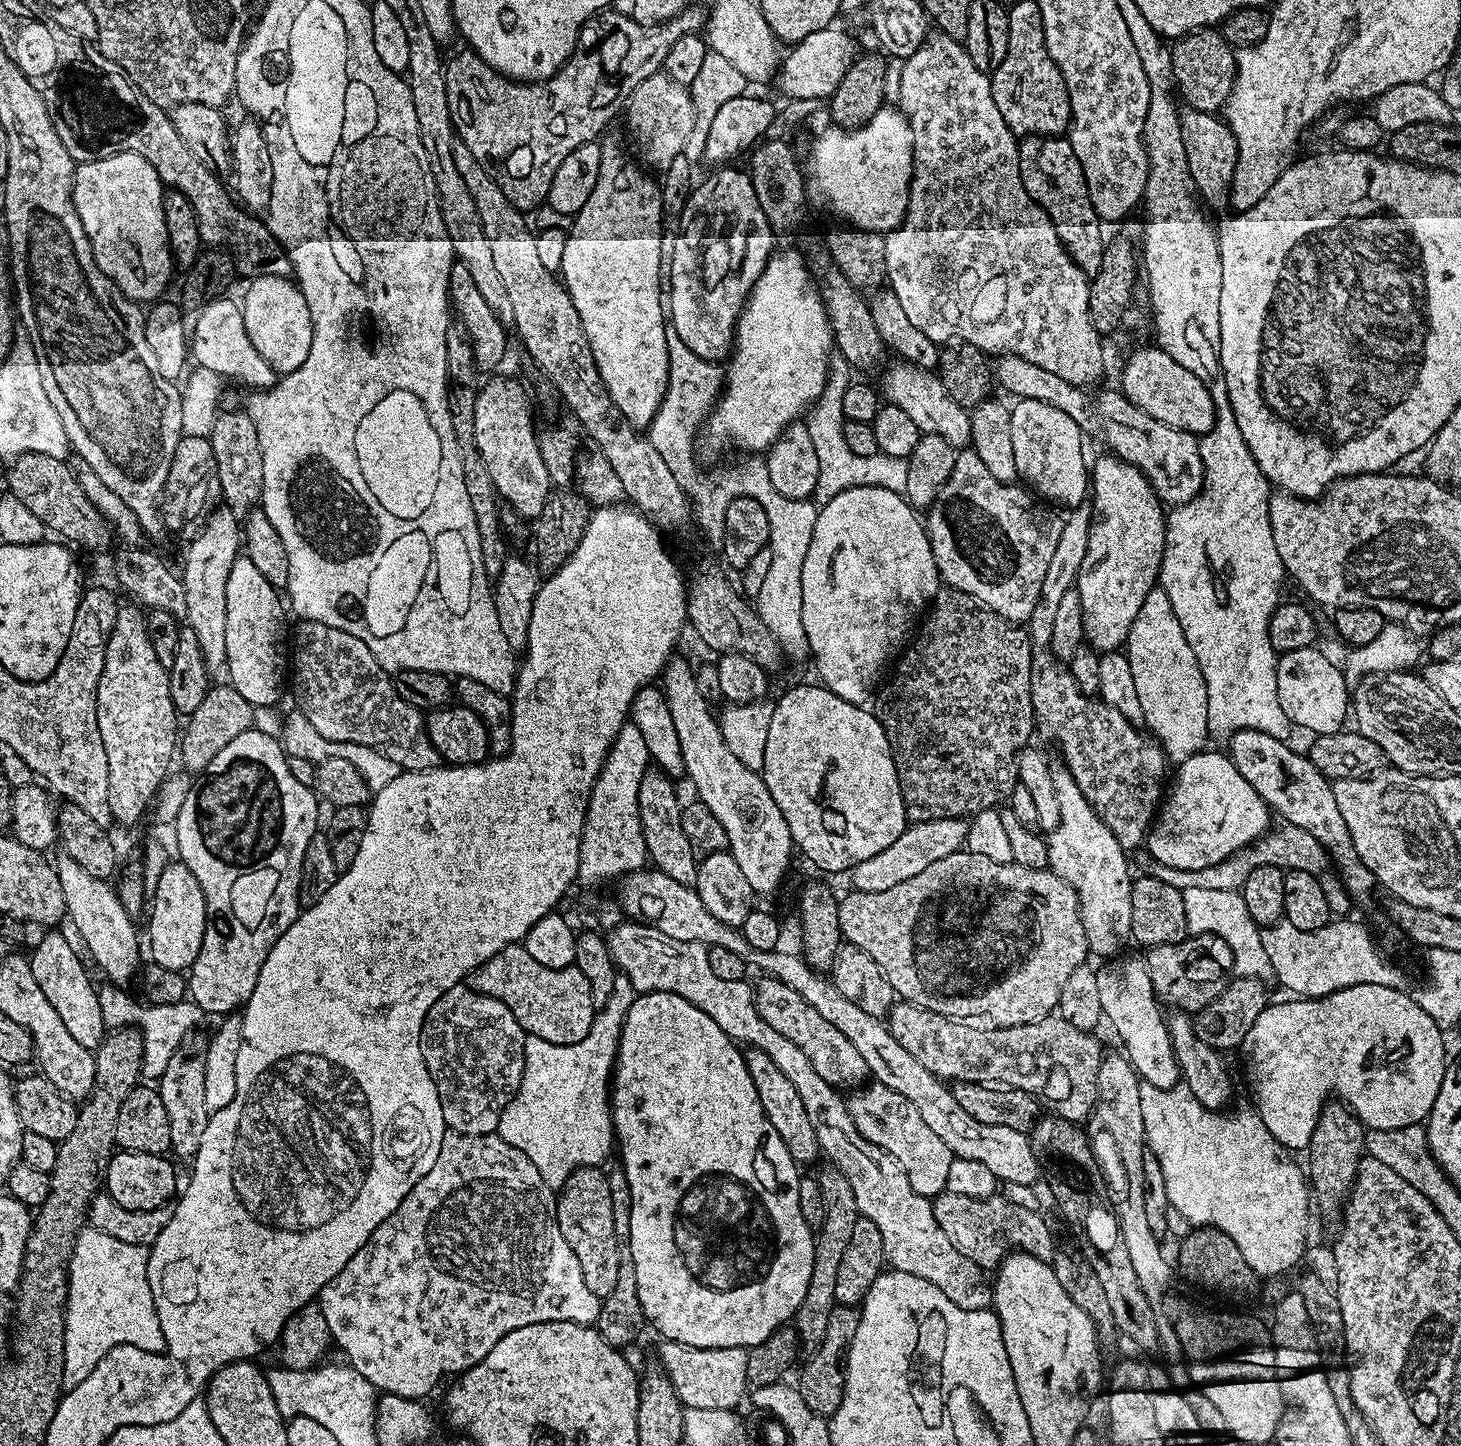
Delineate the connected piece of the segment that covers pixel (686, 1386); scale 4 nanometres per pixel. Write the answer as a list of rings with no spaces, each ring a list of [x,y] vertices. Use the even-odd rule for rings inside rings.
[[[664,1340],[661,1345],[658,1363],[670,1382],[674,1382],[674,1390],[684,1407],[735,1409],[743,1396],[745,1399],[750,1388],[746,1378],[747,1348],[695,1348],[677,1340]]]

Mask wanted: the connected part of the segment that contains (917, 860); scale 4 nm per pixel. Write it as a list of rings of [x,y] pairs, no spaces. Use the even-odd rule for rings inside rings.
[[[943,816],[938,820],[909,823],[904,833],[894,838],[894,842],[890,842],[890,846],[886,846],[882,854],[874,854],[874,858],[866,858],[866,862],[858,862],[858,866],[851,868],[851,887],[858,892],[890,890],[890,886],[898,886],[898,882],[906,882],[906,878],[914,878],[914,874],[922,874],[922,870],[938,862],[938,858],[946,858],[961,851],[967,839],[968,820],[958,816]]]

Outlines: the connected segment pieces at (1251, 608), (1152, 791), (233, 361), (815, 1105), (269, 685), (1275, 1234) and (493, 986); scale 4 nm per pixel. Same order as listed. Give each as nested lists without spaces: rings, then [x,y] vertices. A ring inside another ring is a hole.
[[[1223,386],[1212,388],[1212,401],[1216,404],[1216,421],[1207,434],[1199,437],[1202,466],[1204,467],[1204,486],[1198,495],[1186,504],[1179,504],[1167,513],[1164,522],[1164,553],[1160,567],[1159,587],[1166,590],[1166,598],[1170,598],[1170,606],[1174,606],[1174,615],[1178,618],[1178,626],[1182,626],[1182,634],[1186,634],[1186,642],[1190,642],[1190,650],[1194,650],[1194,658],[1204,675],[1206,682],[1206,698],[1208,699],[1208,730],[1213,737],[1224,736],[1231,738],[1235,732],[1256,730],[1262,734],[1270,734],[1270,738],[1282,741],[1289,739],[1288,735],[1294,732],[1294,725],[1286,718],[1286,710],[1282,710],[1282,702],[1278,702],[1278,678],[1276,677],[1276,662],[1278,654],[1270,642],[1268,627],[1270,618],[1274,614],[1276,605],[1281,603],[1280,583],[1286,580],[1284,563],[1278,558],[1278,546],[1274,546],[1274,534],[1270,530],[1270,514],[1268,513],[1268,498],[1270,485],[1262,474],[1258,462],[1250,454],[1242,432],[1238,430],[1238,422],[1234,418],[1231,408],[1228,407],[1228,392]]]
[[[1081,506],[1071,509],[1072,516],[1063,521],[1058,534],[1058,547],[1050,557],[1050,566],[1046,569],[1046,579],[1042,581],[1042,594],[1038,598],[1038,606],[1034,606],[1034,614],[1026,622],[1028,637],[1032,639],[1032,714],[1035,723],[1060,747],[1063,767],[1078,784],[1078,790],[1086,796],[1086,802],[1102,818],[1125,850],[1132,850],[1145,843],[1146,833],[1158,812],[1162,800],[1160,783],[1164,780],[1164,764],[1166,757],[1163,748],[1155,739],[1149,738],[1137,725],[1131,724],[1114,706],[1104,703],[1096,696],[1087,696],[1078,688],[1078,683],[1071,676],[1069,669],[1052,655],[1052,634],[1054,632],[1054,617],[1058,605],[1062,603],[1063,595],[1073,591],[1076,576],[1080,573],[1082,562],[1086,558],[1088,545],[1088,530],[1090,527],[1090,512]]]
[[[221,298],[210,302],[198,314],[198,322],[190,329],[190,356],[199,367],[214,370],[221,378],[229,376],[240,384],[245,384],[251,390],[267,390],[276,383],[278,373],[272,369],[254,350],[254,342],[246,334],[244,325],[244,310],[239,303],[229,298]]]
[[[647,922],[624,923],[628,924],[617,923],[609,931],[613,932],[607,933],[606,939],[617,969],[624,976],[630,978],[637,993],[669,992],[686,998],[686,1002],[690,1002],[694,1006],[698,1006],[698,1010],[710,1014],[710,1018],[714,1018],[714,1022],[718,1022],[718,1026],[722,1026],[722,1030],[731,1040],[736,1041],[737,1045],[762,1050],[770,1056],[774,1066],[778,1066],[778,1070],[782,1070],[782,1074],[786,1074],[786,1078],[790,1078],[794,1090],[798,1090],[802,1103],[806,1105],[806,1114],[810,1117],[810,1123],[814,1125],[814,1134],[818,1134],[821,1153],[825,1157],[829,1156],[832,1159],[829,1161],[834,1167],[842,1170],[842,1174],[846,1174],[850,1186],[854,1189],[854,1202],[858,1202],[860,1215],[870,1218],[870,1222],[874,1222],[874,1226],[878,1226],[878,1230],[882,1234],[885,1261],[895,1271],[914,1274],[914,1278],[926,1278],[926,1282],[938,1286],[938,1290],[942,1290],[942,1294],[946,1294],[946,1298],[950,1298],[950,1302],[954,1302],[954,1306],[962,1306],[966,1310],[991,1309],[992,1284],[989,1277],[988,1280],[984,1277],[987,1276],[985,1269],[979,1268],[973,1260],[966,1258],[966,1254],[958,1254],[958,1250],[954,1250],[950,1238],[946,1238],[942,1226],[938,1226],[938,1222],[934,1218],[932,1200],[918,1194],[918,1190],[914,1190],[910,1186],[910,1178],[906,1178],[902,1166],[898,1166],[898,1162],[893,1156],[886,1154],[886,1150],[882,1150],[880,1145],[870,1143],[860,1133],[858,1126],[854,1126],[854,1118],[850,1118],[845,1097],[837,1091],[833,1084],[826,1082],[826,1078],[822,1078],[822,1074],[818,1074],[818,1070],[814,1070],[810,1058],[806,1058],[806,1054],[802,1054],[802,1050],[798,1050],[798,1046],[794,1046],[794,1042],[790,1042],[790,1038],[778,1034],[778,1030],[774,1030],[774,1026],[766,1026],[762,1014],[758,1014],[756,1009],[753,985],[744,980],[726,982],[723,978],[714,975],[714,970],[710,970],[708,948],[703,944],[678,942],[678,938],[670,938],[670,934],[662,934],[662,930],[653,928]]]
[[[247,555],[237,556],[234,566],[230,566],[230,576],[226,578],[226,673],[228,672],[227,679],[232,687],[255,707],[279,705],[280,687],[283,684],[285,687],[286,684],[285,677],[284,680],[280,677],[290,668],[290,656],[285,648],[284,608],[286,612],[281,593],[270,582],[266,582],[266,578],[262,578],[261,572],[254,567],[254,562],[250,562]]]
[[[1141,1083],[1140,1093],[1142,1094],[1142,1122],[1144,1123],[1144,1138],[1147,1151],[1153,1152],[1158,1158],[1158,1166],[1162,1166],[1162,1179],[1166,1182],[1166,1194],[1169,1205],[1174,1210],[1179,1210],[1194,1226],[1211,1226],[1222,1230],[1222,1234],[1230,1234],[1234,1238],[1234,1246],[1242,1250],[1242,1258],[1257,1274],[1257,1277],[1280,1276],[1288,1272],[1296,1263],[1301,1263],[1305,1255],[1306,1241],[1308,1236],[1308,1208],[1310,1212],[1310,1184],[1305,1173],[1291,1160],[1289,1153],[1280,1147],[1280,1143],[1274,1139],[1270,1130],[1262,1122],[1262,1118],[1255,1110],[1255,1107],[1236,1108],[1229,1116],[1220,1110],[1213,1110],[1202,1106],[1198,1098],[1186,1086],[1175,1088],[1155,1088],[1150,1084]]]
[[[519,943],[510,944],[500,953],[494,954],[468,975],[466,983],[476,992],[502,1002],[510,1010],[510,1014],[518,1018],[527,1035],[546,1038],[549,1044],[582,1042],[582,1038],[590,1034],[592,1020],[598,1011],[590,994],[590,982],[586,982],[582,970],[575,966],[542,966],[534,962],[534,958],[530,958],[530,954],[526,954]]]

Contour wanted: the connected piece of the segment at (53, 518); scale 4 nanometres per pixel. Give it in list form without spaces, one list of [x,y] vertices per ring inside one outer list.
[[[22,454],[7,465],[7,491],[35,514],[49,533],[57,532],[65,536],[60,537],[65,541],[77,540],[82,547],[89,548],[92,554],[109,551],[114,541],[112,525],[98,510],[98,506],[86,498],[86,490],[82,490],[79,475],[75,471],[71,472],[66,465],[64,460],[50,458],[46,454]]]

